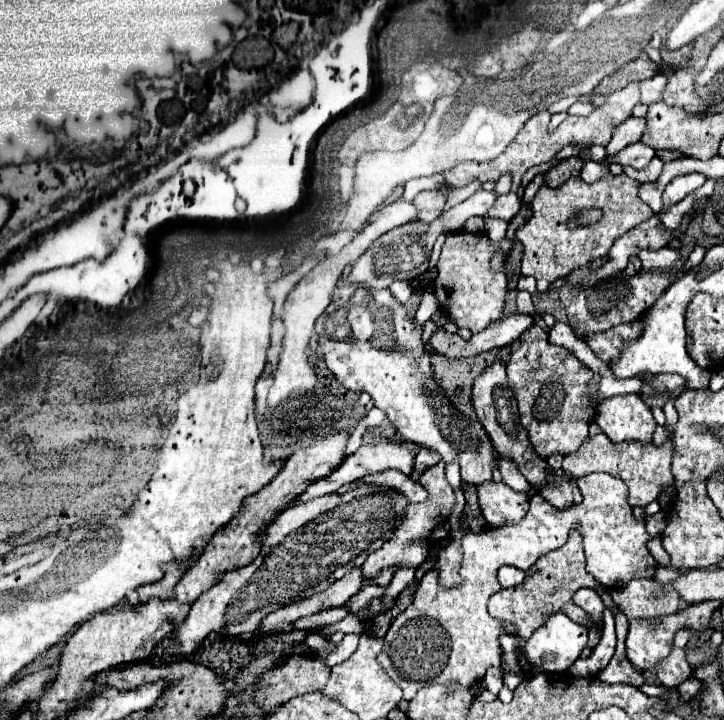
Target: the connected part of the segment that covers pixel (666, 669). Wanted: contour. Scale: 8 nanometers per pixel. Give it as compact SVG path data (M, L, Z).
M673 647L671 655L657 665L657 683L665 687L677 687L685 679L689 679L689 675L691 675L691 667L685 659L683 649L677 647Z

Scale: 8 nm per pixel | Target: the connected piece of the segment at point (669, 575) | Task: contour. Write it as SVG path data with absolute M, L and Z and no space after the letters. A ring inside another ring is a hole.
M659 567L655 579L663 585L663 583L669 583L669 581L675 581L679 575L681 575L681 573L679 573L677 569L673 569L673 567Z

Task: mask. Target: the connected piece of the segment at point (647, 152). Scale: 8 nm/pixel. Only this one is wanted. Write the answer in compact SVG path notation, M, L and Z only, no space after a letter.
M633 143L629 147L625 147L623 151L615 153L615 155L607 155L603 161L605 163L619 163L619 165L631 165L635 169L643 169L647 163L655 157L655 150L645 145L645 143Z

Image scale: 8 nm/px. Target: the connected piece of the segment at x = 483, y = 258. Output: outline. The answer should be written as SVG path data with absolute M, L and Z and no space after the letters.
M455 231L447 237L441 257L435 265L437 279L433 285L433 293L449 321L453 321L457 327L467 327L473 333L479 333L489 323L501 317L507 295L507 277L505 267L501 267L501 271L491 269L491 259L497 249L501 249L503 259L507 259L511 247L513 241L509 237L503 237L499 243L495 243L487 237L487 233Z

